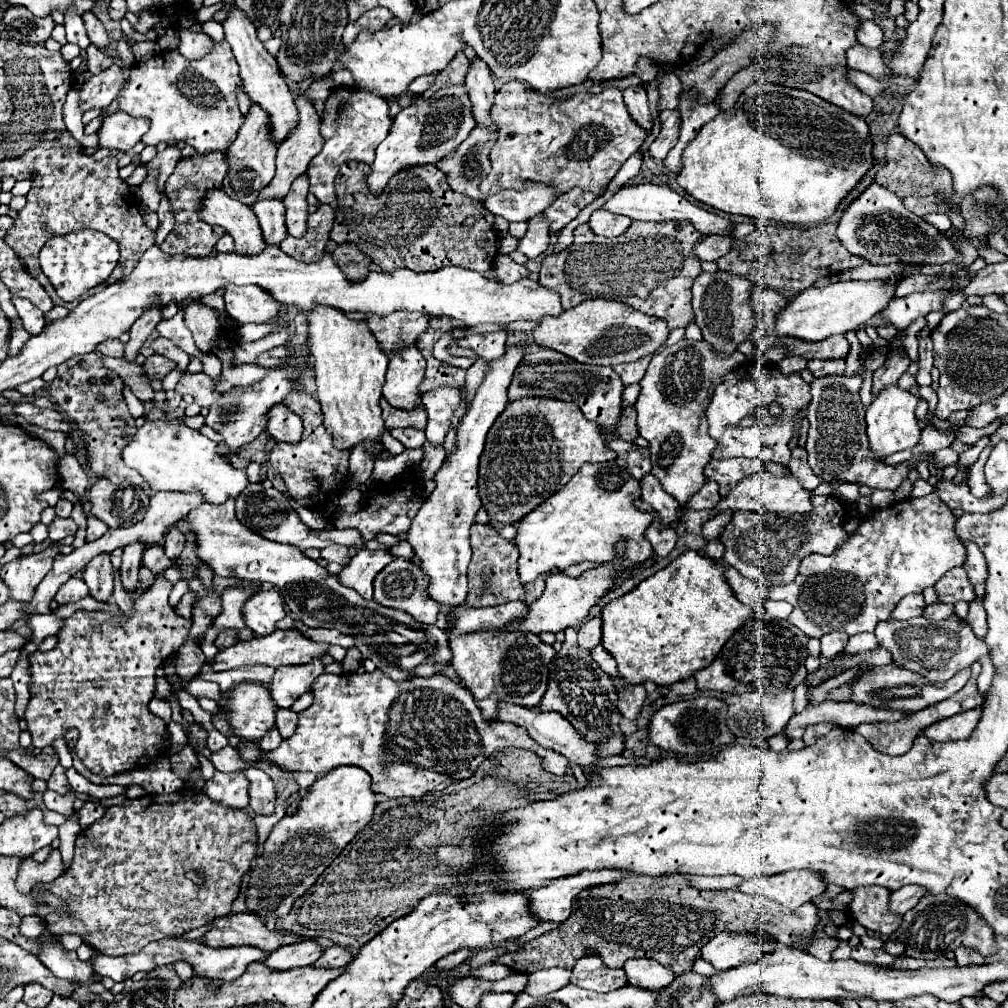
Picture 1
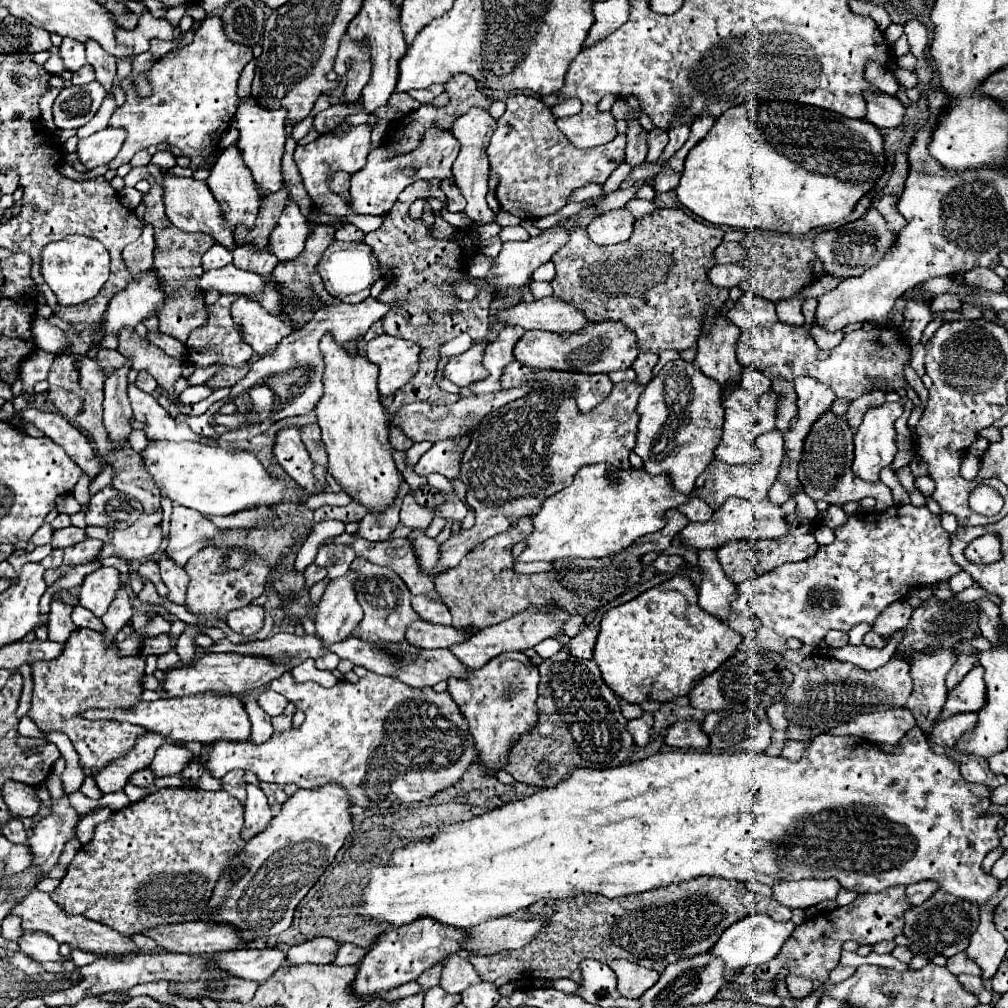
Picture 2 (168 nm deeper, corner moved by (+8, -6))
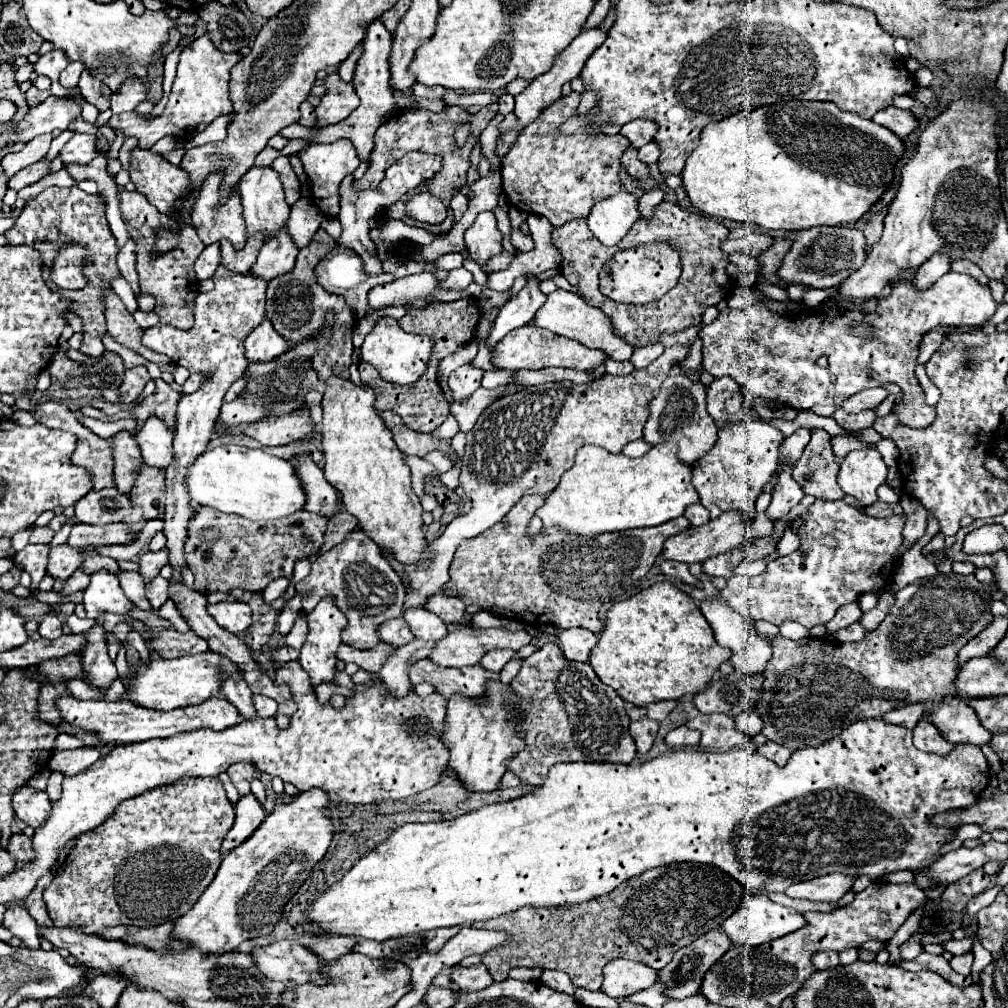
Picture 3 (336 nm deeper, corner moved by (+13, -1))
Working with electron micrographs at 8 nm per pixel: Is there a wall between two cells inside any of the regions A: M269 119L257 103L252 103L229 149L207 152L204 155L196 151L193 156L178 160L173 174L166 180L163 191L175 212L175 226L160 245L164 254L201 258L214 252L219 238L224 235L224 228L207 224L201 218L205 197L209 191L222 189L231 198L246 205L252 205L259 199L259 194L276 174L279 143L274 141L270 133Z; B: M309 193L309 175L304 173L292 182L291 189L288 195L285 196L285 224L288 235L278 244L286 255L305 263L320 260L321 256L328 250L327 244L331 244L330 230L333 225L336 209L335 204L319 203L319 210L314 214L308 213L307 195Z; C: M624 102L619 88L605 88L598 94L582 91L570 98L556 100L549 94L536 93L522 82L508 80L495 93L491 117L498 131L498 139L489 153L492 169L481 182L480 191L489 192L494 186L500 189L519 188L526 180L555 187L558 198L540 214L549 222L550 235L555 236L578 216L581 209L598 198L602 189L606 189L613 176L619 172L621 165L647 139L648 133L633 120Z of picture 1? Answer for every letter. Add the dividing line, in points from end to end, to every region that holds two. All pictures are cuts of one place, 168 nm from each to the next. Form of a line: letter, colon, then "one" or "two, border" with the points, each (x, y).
A: two, border (226, 150), (228, 169), (226, 176), (222, 180), (222, 188)
B: two, border (308, 213), (304, 233), (298, 237), (288, 235)
C: two, border (559, 194), (572, 187), (581, 187), (598, 195)

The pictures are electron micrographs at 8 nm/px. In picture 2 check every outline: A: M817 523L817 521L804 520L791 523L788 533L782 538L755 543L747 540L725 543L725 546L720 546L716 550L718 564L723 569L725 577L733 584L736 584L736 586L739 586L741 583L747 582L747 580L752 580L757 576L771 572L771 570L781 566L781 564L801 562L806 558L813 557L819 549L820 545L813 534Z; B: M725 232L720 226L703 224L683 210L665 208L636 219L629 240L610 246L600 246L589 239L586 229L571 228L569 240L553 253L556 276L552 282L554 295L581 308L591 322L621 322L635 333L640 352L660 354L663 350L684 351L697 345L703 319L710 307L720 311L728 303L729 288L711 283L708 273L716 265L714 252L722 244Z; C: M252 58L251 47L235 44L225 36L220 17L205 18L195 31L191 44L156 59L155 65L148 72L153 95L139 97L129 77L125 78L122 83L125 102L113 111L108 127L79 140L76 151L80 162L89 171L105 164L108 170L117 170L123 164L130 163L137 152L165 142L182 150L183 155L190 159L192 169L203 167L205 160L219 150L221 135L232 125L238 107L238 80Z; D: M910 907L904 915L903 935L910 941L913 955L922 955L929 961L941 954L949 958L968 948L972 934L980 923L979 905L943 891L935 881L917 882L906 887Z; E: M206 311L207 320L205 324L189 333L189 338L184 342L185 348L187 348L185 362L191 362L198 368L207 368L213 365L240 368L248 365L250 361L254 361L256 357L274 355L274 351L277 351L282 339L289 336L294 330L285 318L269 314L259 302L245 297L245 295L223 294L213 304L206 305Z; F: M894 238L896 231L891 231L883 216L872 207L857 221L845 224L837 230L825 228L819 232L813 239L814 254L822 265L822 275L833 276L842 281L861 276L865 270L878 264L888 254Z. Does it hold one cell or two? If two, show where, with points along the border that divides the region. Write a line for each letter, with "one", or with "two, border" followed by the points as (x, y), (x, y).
A: one
B: one
C: two, border (108, 127), (121, 127), (125, 134), (116, 155), (106, 164)
D: two, border (940, 889), (919, 905), (910, 905)
E: two, border (241, 296), (230, 306), (229, 312), (237, 324), (240, 336), (252, 349), (255, 357)
F: one

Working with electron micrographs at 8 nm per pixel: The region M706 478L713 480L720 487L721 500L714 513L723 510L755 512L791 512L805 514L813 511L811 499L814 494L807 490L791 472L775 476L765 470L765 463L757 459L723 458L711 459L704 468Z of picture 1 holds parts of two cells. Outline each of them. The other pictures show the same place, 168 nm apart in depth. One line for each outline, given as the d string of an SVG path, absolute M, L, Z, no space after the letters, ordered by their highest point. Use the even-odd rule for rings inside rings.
M743 457L711 459L704 468L706 478L719 485L722 497L727 496L742 478L764 471L765 463L761 460Z
M765 470L764 472L757 472L752 474L752 476L742 478L735 485L735 488L729 491L727 496L721 497L716 509L714 509L714 513L731 510L774 513L791 512L800 515L813 511L813 504L811 503L813 496L813 492L807 490L791 472L775 476L769 470Z

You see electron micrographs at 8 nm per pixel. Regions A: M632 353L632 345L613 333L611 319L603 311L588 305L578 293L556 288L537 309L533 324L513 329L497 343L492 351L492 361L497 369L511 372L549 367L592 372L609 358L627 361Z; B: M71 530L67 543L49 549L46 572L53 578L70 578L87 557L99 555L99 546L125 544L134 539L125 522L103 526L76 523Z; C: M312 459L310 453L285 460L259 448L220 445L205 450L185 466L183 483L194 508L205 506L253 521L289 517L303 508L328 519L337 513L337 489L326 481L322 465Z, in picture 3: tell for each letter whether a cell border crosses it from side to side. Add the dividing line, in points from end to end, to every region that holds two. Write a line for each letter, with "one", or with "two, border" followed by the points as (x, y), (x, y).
A: two, border (532, 324), (550, 330), (553, 333), (573, 338), (589, 347), (600, 348), (608, 358)
B: two, border (66, 544), (78, 547), (94, 544), (97, 547)
C: two, border (290, 460), (289, 462), (295, 477), (299, 481), (305, 497), (303, 508)

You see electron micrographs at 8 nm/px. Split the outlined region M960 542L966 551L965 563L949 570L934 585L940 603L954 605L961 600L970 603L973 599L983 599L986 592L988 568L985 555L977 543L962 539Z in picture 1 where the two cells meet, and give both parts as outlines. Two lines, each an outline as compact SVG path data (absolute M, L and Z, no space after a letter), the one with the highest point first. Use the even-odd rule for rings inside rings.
M960 539L960 542L966 551L966 560L962 567L965 569L970 583L973 584L976 599L983 599L986 592L985 581L988 577L985 555L979 549L977 543L962 539Z
M963 567L953 568L945 573L934 585L938 602L944 604L957 604L961 600L971 602L976 599L973 584Z

